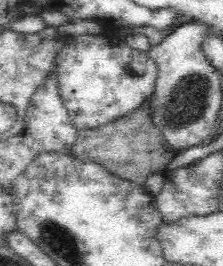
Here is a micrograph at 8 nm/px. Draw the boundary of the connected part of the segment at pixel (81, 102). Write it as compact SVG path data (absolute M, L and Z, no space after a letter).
M77 34L58 60L58 89L69 119L79 129L96 129L137 110L155 90L155 63L147 51L102 35Z

